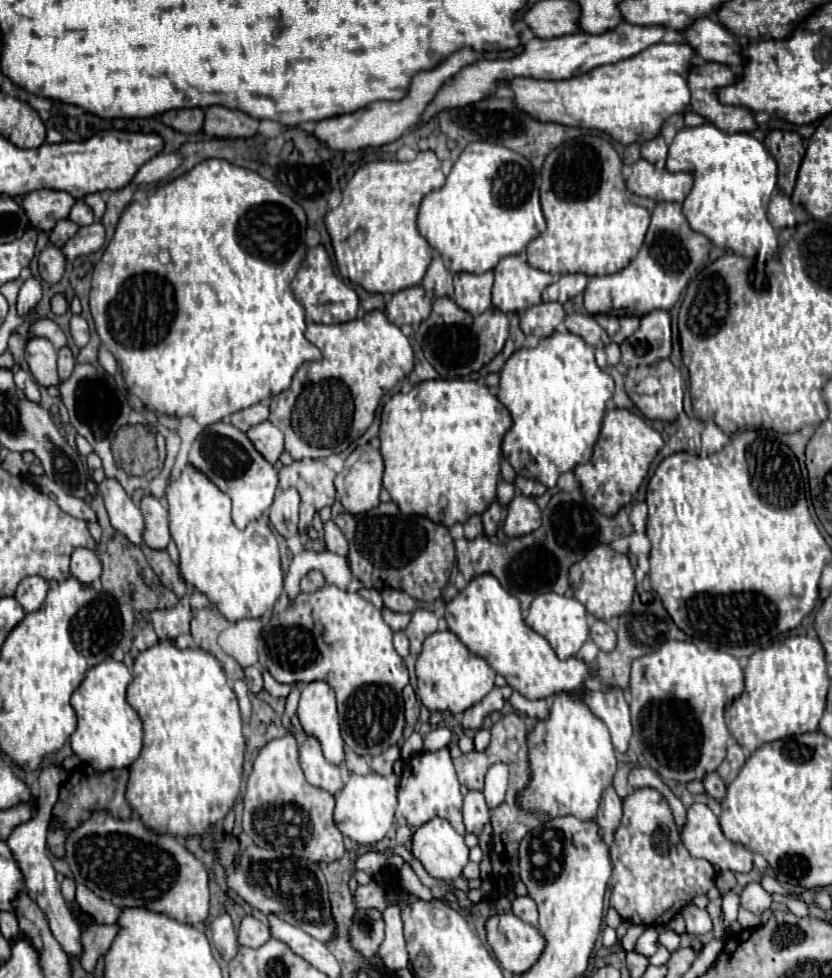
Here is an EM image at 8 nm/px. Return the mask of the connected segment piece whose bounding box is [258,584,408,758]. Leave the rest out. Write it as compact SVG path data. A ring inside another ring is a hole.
M326 584L322 590L314 594L300 592L298 598L282 614L264 620L258 654L260 654L260 664L278 682L294 684L294 682L324 680L334 688L338 698L342 740L358 756L374 758L402 738L406 726L402 688L408 684L408 670L404 660L392 646L390 626L384 622L380 610L374 608L362 596L354 592L344 592L332 584Z

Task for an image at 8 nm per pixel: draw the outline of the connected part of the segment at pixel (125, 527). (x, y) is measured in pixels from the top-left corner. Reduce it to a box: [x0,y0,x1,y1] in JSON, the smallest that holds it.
[100,478,144,544]

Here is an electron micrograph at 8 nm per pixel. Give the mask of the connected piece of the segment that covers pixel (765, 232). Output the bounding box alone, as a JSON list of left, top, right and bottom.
[666,124,778,258]

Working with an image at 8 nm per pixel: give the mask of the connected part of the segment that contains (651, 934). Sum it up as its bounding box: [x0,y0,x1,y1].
[636,928,658,956]

